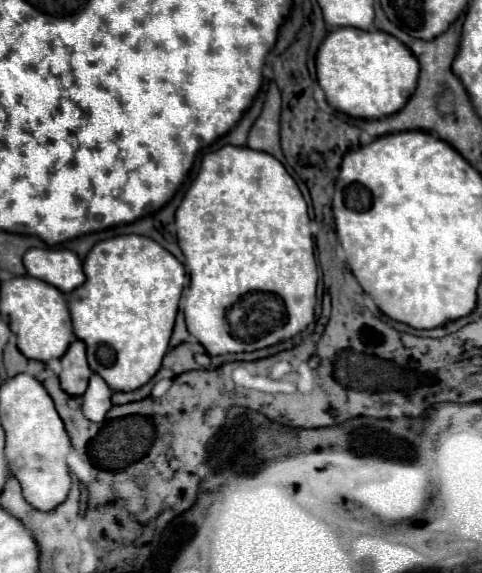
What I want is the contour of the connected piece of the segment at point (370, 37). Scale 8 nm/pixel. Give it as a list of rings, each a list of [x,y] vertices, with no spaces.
[[[332,29],[318,49],[316,71],[330,107],[358,119],[382,119],[400,111],[418,81],[416,57],[384,31]]]

